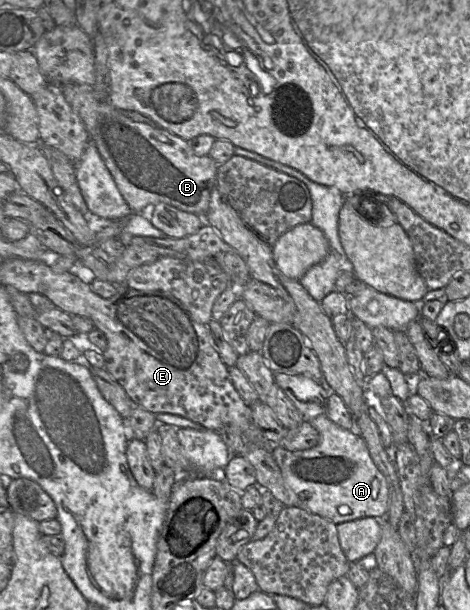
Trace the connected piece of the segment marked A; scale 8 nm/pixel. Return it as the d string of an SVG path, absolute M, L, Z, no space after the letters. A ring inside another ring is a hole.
M325 414L307 418L319 432L319 443L308 450L288 451L274 445L272 455L283 479L297 497L297 505L334 524L364 517L385 518L389 491L385 477L374 464L365 440L355 431L332 422Z

